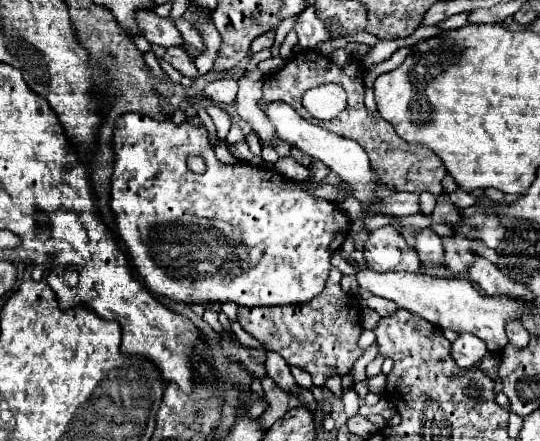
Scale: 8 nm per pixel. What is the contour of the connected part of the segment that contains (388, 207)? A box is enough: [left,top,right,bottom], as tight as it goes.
[378,193,420,217]

